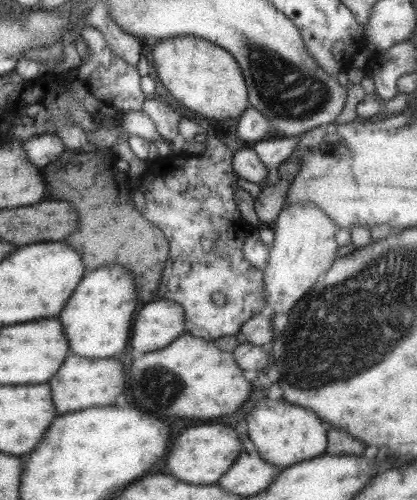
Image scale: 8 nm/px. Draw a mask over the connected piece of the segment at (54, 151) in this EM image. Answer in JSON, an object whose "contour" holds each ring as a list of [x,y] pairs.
{"contour":[[[54,133],[35,134],[22,143],[27,158],[35,167],[44,168],[58,159],[67,149]]]}

